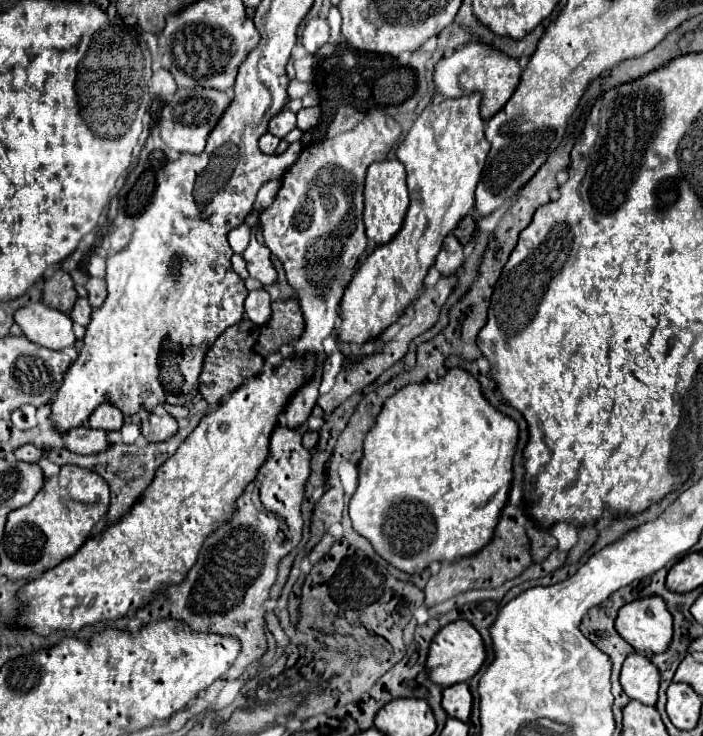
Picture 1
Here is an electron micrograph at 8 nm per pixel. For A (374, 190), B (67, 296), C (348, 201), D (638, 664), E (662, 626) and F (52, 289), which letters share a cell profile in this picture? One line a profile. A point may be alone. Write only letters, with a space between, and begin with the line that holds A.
A
B F
C
D
E

